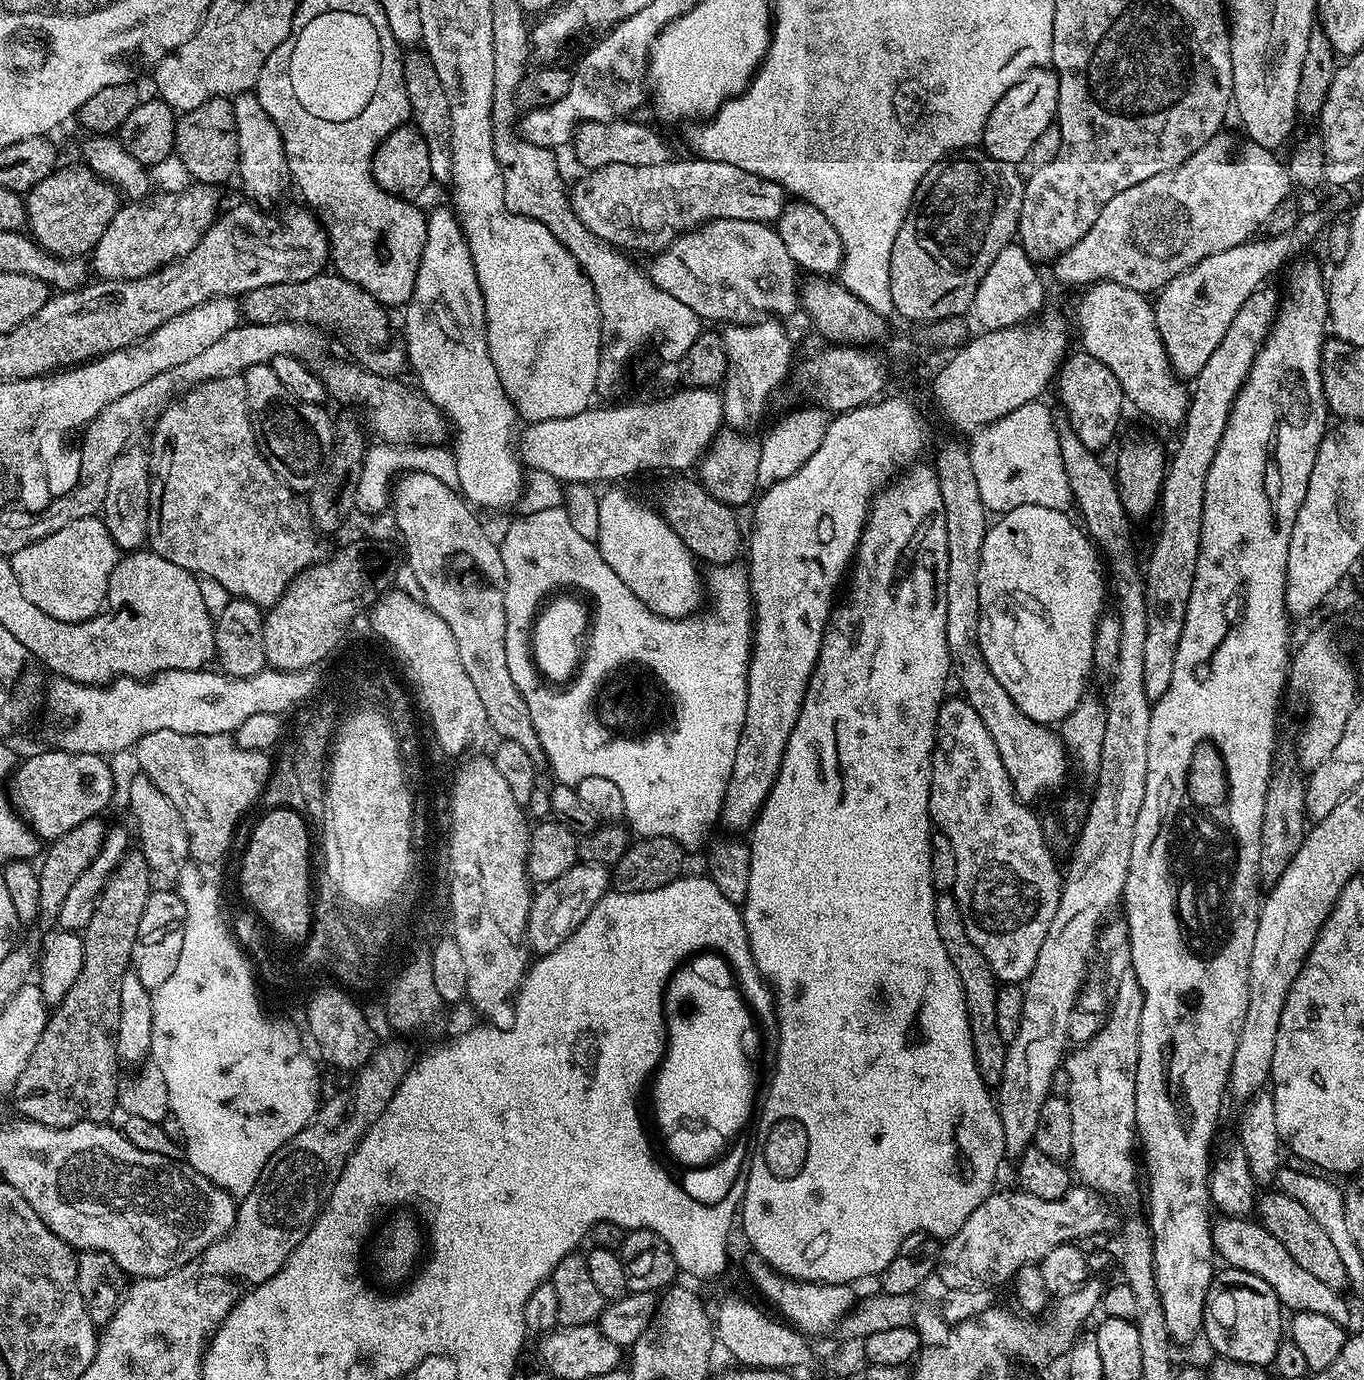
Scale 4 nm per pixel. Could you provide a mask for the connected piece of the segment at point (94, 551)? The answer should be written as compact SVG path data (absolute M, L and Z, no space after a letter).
M99 515L80 516L69 524L61 523L46 538L35 540L10 559L22 594L38 610L50 614L50 618L58 618L58 622L82 622L99 614L108 599L110 574L114 574L118 549Z

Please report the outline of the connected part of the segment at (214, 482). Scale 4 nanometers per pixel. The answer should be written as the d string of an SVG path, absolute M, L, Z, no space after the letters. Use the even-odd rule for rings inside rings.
M243 375L223 376L213 380L203 380L201 384L196 384L160 413L154 427L156 429L152 432L152 444L150 443L152 501L148 511L147 539L151 551L166 558L166 562L174 562L174 566L182 566L182 570L191 572L197 578L203 578L205 581L207 581L206 579L213 580L218 587L225 588L229 592L227 594L229 597L249 600L264 610L278 603L292 584L292 580L308 567L309 560L320 556L320 552L323 552L322 547L318 544L321 533L317 532L316 523L312 521L307 499L301 493L295 492L290 486L286 486L286 482L282 482L278 478L278 474L274 474L274 470L270 470L266 458L256 444L252 419L248 413L248 391Z

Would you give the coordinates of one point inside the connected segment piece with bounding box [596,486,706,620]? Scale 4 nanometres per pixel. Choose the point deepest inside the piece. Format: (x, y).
(637, 542)

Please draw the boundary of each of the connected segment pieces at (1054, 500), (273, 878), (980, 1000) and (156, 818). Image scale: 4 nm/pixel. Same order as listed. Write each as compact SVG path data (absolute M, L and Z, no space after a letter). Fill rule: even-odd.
M1032 400L974 433L968 453L978 481L978 494L982 494L989 513L1003 514L1018 506L1044 506L1063 512L1073 503L1056 425L1044 402Z
M269 808L263 814L265 816L253 826L248 836L248 845L244 848L244 861L240 864L240 892L248 899L247 907L261 917L275 939L277 936L288 944L303 945L309 939L314 903L314 877L308 865L308 847L312 844L308 837L310 824L289 808Z
M937 895L934 906L934 922L938 926L938 938L942 938L942 946L946 946L946 954L950 954L950 962L954 962L954 970L962 982L962 994L966 998L966 1014L970 1022L970 1038L974 1046L974 1058L978 1066L978 1074L982 1074L984 1083L989 1086L999 1085L1002 1070L1006 1066L1008 1044L998 1034L998 981L990 970L986 958L970 942L966 934L964 919L955 895Z
M143 774L136 777L128 784L128 808L136 819L136 832L140 835L139 851L143 852L149 869L157 877L175 877L180 869L189 863L188 831L170 798L150 782L150 778Z

